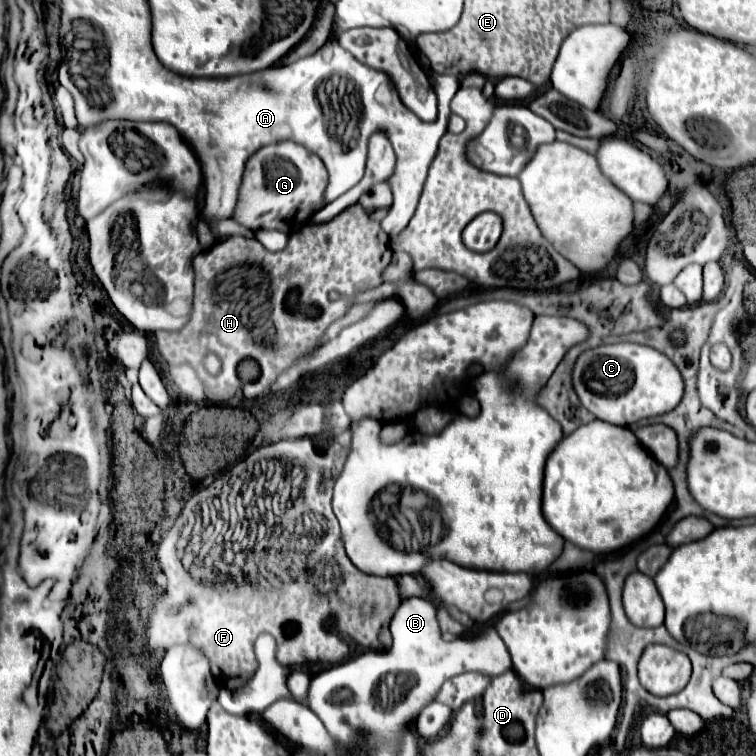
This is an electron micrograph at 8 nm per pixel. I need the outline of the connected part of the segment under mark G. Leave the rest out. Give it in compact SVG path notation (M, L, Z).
M290 141L266 145L246 161L240 197L232 219L250 231L278 229L290 233L296 221L296 229L304 227L308 219L322 207L326 185L328 171L318 155L312 155L306 147Z

